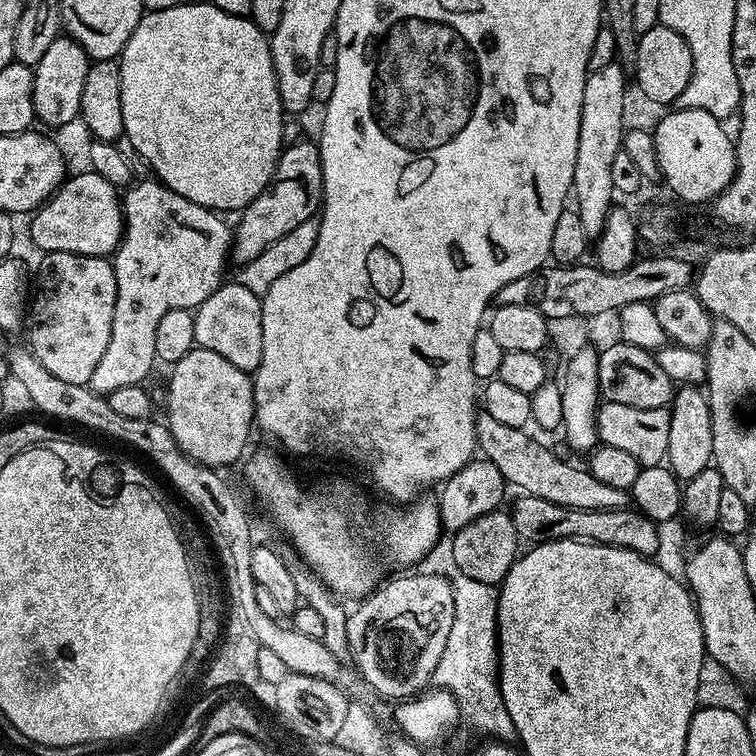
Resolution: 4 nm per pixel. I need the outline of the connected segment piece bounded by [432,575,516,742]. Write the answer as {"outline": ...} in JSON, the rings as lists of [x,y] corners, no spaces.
{"outline":[[[457,575],[454,580],[454,626],[450,626],[450,638],[446,638],[446,650],[438,658],[432,680],[435,687],[443,688],[458,702],[463,723],[485,732],[485,737],[496,742],[516,740],[514,722],[502,702],[500,689],[500,653],[496,646],[496,619],[498,618],[497,585],[474,582],[474,578]]]}

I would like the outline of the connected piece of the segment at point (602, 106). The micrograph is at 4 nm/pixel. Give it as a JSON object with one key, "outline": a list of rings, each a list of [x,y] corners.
{"outline":[[[613,62],[610,66],[602,66],[602,70],[589,72],[586,86],[580,90],[582,114],[578,126],[578,158],[574,158],[572,192],[576,213],[582,218],[582,226],[586,226],[589,238],[602,234],[608,211],[614,206],[614,177],[610,175],[610,170],[614,166],[614,158],[622,150],[626,131],[624,76],[625,69]]]}

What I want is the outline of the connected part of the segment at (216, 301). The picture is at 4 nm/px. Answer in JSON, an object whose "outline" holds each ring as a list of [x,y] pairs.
{"outline":[[[221,283],[206,302],[194,309],[196,347],[214,350],[238,370],[252,374],[262,362],[262,300],[244,284],[228,283]]]}

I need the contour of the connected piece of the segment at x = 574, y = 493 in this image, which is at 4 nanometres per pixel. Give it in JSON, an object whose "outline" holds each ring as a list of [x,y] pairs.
{"outline":[[[481,411],[476,417],[476,443],[479,451],[487,459],[498,466],[498,470],[503,474],[505,481],[512,484],[516,490],[522,490],[523,495],[533,496],[534,498],[546,498],[546,502],[554,502],[558,506],[567,508],[577,508],[578,510],[618,510],[619,508],[629,507],[630,496],[628,492],[618,490],[618,486],[606,486],[606,482],[598,482],[594,474],[588,471],[587,467],[571,464],[568,460],[563,460],[560,456],[555,456],[544,444],[539,444],[529,433],[522,428],[506,426],[502,422],[497,422],[490,418],[490,414]]]}

